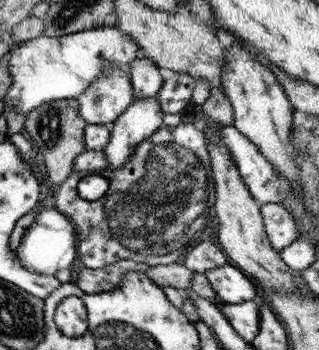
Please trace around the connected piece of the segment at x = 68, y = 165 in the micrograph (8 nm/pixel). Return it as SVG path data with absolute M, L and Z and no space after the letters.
M76 99L54 100L35 109L26 120L25 130L44 155L49 180L56 187L64 183L76 170L76 159L85 152L85 129L88 122L80 114L80 103Z

